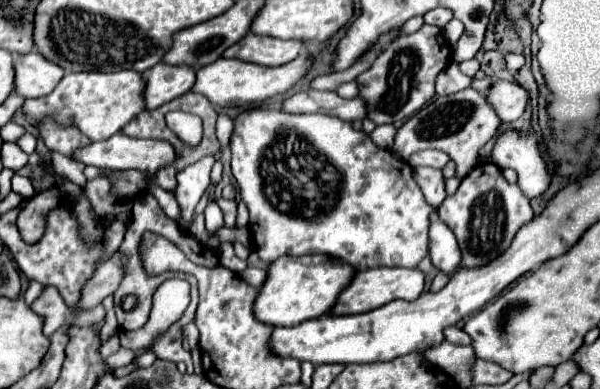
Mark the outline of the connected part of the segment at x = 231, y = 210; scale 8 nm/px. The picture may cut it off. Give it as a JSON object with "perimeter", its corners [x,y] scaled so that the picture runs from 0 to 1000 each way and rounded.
{"perimeter":[[[365,512],[362,527],[368,532],[372,553],[375,553],[375,584],[392,584],[392,558],[395,558],[395,517],[378,517],[378,512]]]}

